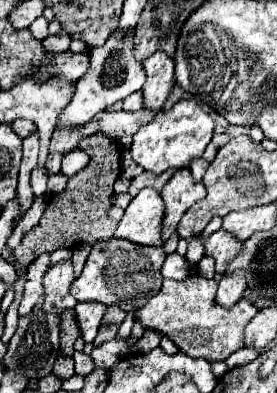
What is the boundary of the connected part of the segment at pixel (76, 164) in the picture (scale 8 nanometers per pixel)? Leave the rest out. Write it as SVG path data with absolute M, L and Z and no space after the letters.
M74 148L70 154L68 154L68 162L62 162L62 174L64 176L72 176L76 174L78 170L82 170L86 164L88 164L88 156L80 150L80 148Z

